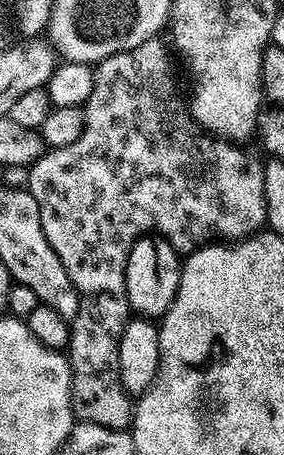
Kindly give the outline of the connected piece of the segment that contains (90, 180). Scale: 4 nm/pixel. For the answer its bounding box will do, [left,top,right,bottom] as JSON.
[26,38,268,432]

